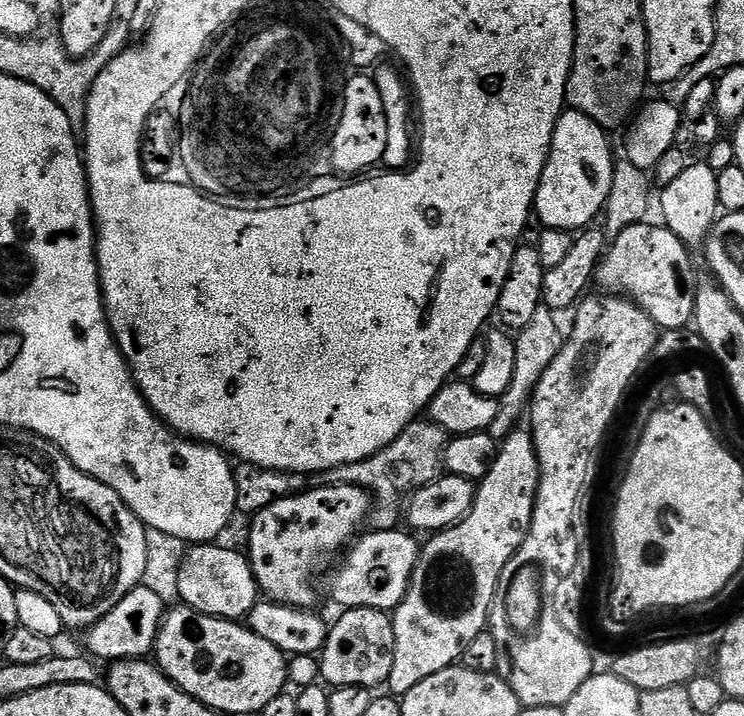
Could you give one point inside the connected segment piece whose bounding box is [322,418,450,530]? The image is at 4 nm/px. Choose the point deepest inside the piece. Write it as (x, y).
(416, 458)

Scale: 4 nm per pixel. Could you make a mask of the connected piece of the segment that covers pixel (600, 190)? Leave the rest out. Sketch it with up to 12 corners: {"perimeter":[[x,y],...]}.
{"perimeter":[[561,112],[536,191],[544,228],[583,230],[605,210],[610,136]]}

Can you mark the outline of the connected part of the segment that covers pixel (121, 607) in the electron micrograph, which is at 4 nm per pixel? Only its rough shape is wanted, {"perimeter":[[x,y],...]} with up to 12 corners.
{"perimeter":[[137,586],[83,633],[97,661],[153,655],[166,603]]}

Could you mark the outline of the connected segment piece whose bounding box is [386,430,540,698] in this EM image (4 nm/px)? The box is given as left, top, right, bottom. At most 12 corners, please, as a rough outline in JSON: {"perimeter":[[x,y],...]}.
{"perimeter":[[531,431],[509,432],[470,511],[421,547],[391,613],[403,698],[486,631],[530,530]]}

